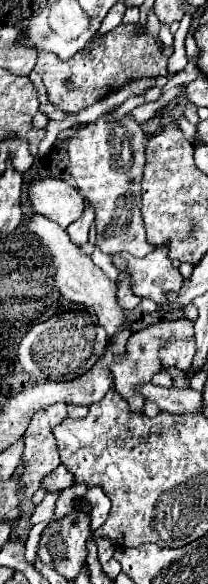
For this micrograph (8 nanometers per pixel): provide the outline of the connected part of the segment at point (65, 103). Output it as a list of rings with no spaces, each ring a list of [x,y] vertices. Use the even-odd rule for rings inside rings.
[[[120,23],[106,35],[94,35],[94,39],[82,51],[78,51],[78,55],[74,55],[74,59],[62,61],[58,55],[40,51],[34,71],[42,77],[50,103],[56,109],[76,113],[130,81],[166,75],[166,57],[160,53],[154,37],[148,33],[138,33],[134,23]]]

